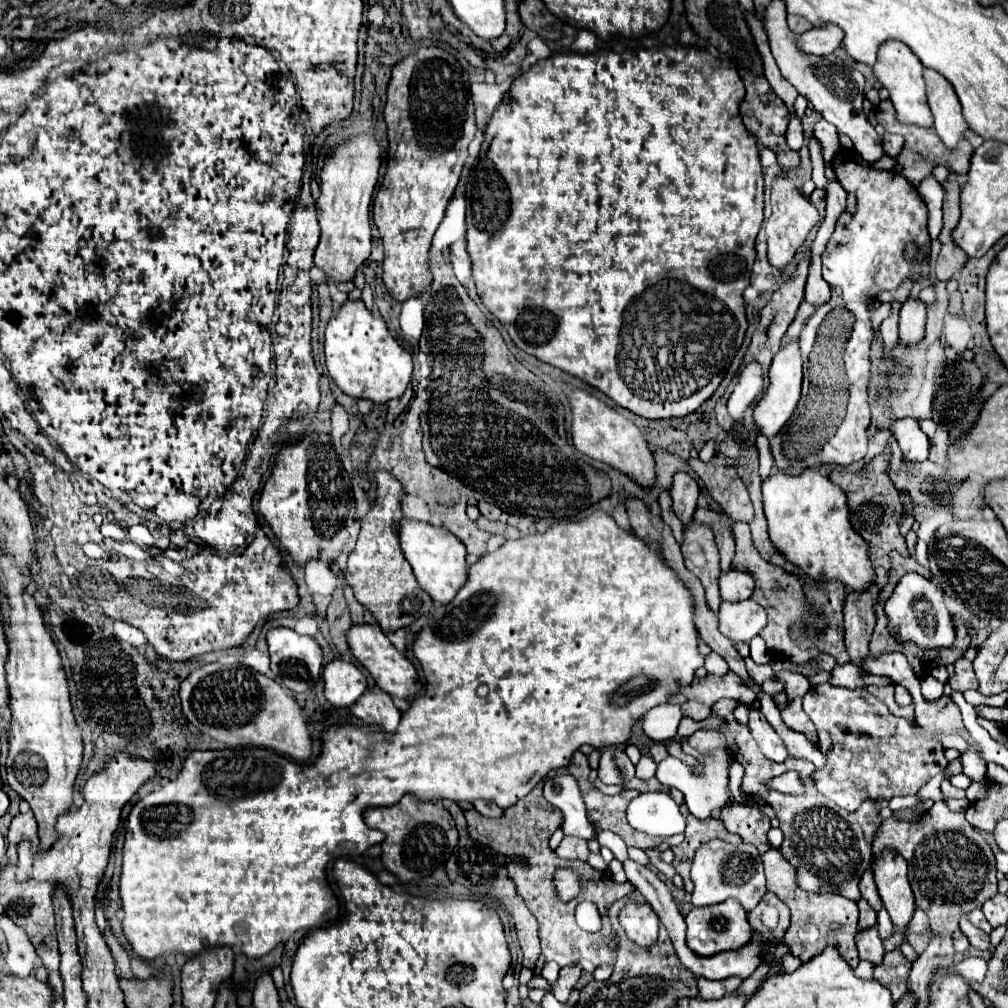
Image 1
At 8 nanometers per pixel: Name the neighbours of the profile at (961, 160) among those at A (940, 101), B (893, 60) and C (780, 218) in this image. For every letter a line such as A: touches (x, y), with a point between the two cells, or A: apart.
A: touches (944, 143)
B: touches (905, 123)
C: apart

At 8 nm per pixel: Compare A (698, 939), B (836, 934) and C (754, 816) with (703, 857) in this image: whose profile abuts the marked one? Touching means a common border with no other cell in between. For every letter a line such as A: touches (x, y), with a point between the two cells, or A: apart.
A: touches (723, 901)
B: touches (763, 872)
C: touches (754, 845)

